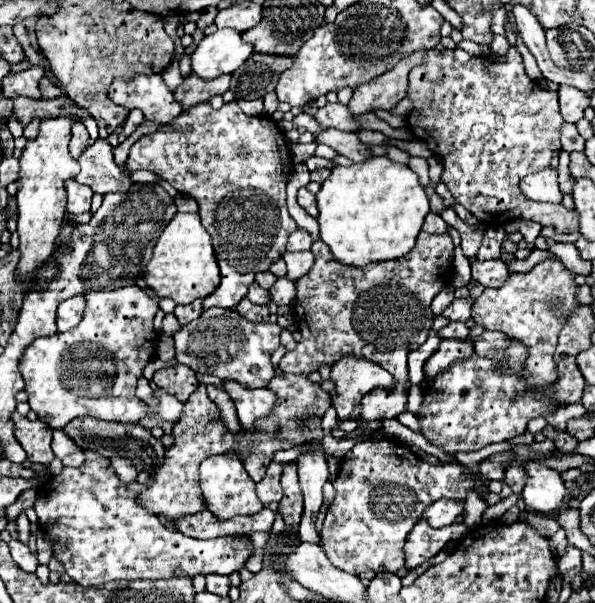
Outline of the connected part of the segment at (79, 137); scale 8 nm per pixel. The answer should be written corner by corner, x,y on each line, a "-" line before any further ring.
77,123
73,129
73,137
71,137
71,143
69,143
69,151
71,155
77,159
81,155
81,151
87,147
89,143
89,133
85,131
85,125
83,123

